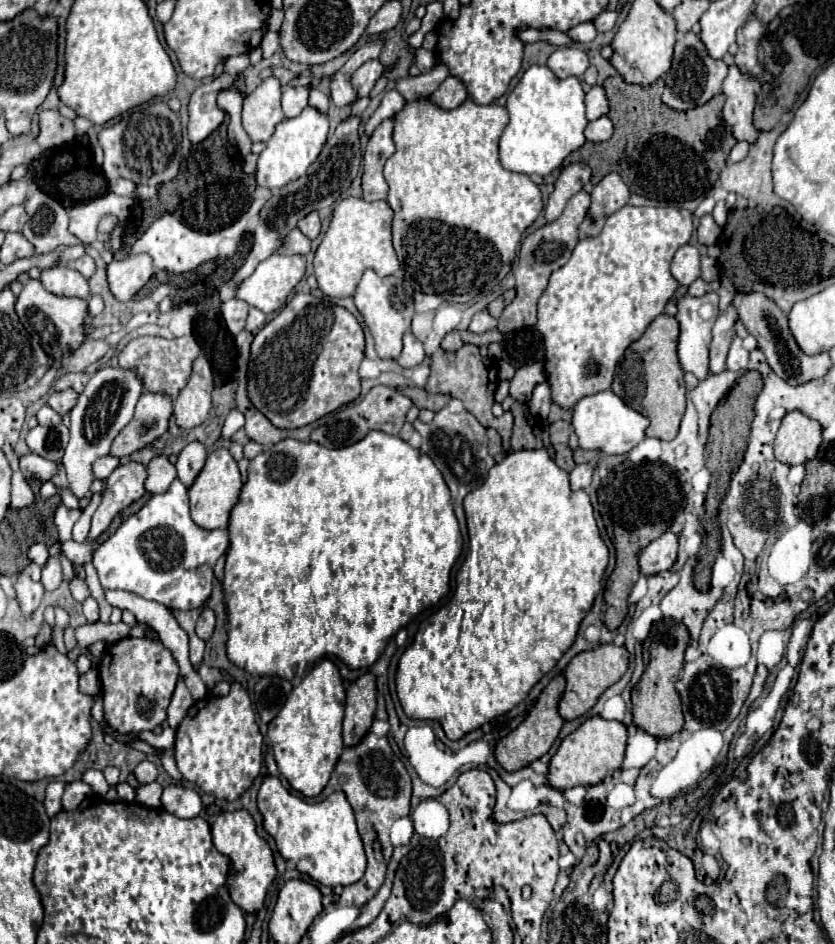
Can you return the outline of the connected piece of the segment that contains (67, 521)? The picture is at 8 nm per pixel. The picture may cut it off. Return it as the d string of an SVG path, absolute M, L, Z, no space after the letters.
M63 504L55 510L55 516L53 516L53 524L57 528L57 534L59 534L59 540L65 542L65 540L71 540L71 528L73 524L79 520L81 516L81 510L69 510L65 508Z

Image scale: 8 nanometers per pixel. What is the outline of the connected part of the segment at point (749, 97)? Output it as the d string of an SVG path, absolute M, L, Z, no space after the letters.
M737 66L729 68L729 74L723 82L723 94L727 96L723 106L723 120L731 128L731 134L737 142L755 144L759 134L759 130L753 126L755 86L757 82L751 76L741 74Z

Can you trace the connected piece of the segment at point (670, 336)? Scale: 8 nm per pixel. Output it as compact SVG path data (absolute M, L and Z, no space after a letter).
M659 314L647 326L643 336L627 348L613 380L613 392L629 408L639 410L651 420L647 436L655 436L659 440L673 440L679 432L679 424L685 414L687 390L683 382L683 370L677 360L677 338L679 338L679 322L673 316Z

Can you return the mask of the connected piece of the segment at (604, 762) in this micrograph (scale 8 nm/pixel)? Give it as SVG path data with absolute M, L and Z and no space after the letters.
M593 716L585 720L573 732L571 738L573 738L573 746L561 746L561 750L553 756L549 764L547 780L551 788L563 792L573 786L593 786L603 782L605 776L621 768L625 758L625 744L627 744L627 726L623 722Z

